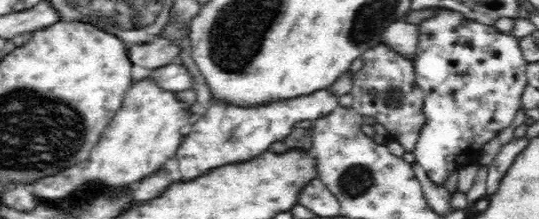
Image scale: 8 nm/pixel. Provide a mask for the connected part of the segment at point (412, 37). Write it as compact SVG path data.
M399 19L392 22L381 35L381 43L398 52L401 56L412 60L417 54L419 42L419 27Z

